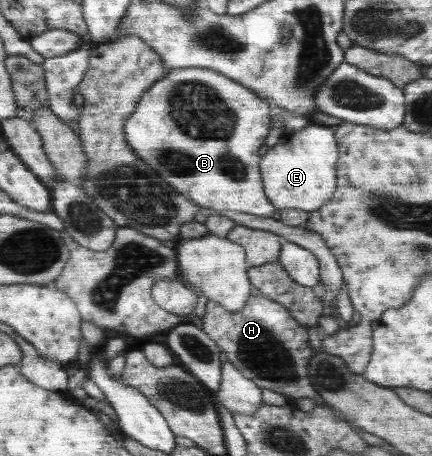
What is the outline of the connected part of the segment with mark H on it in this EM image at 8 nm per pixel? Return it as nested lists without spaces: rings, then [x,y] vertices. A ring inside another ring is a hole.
[[[257,293],[242,310],[236,312],[230,312],[224,305],[208,301],[204,320],[198,321],[198,326],[215,340],[225,358],[244,378],[256,384],[257,388],[268,389],[296,400],[309,398],[316,405],[331,407],[319,396],[307,372],[312,356],[308,332],[284,305]]]

